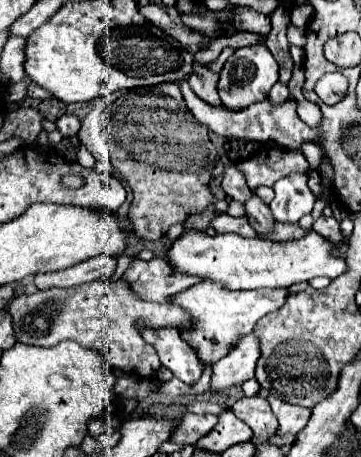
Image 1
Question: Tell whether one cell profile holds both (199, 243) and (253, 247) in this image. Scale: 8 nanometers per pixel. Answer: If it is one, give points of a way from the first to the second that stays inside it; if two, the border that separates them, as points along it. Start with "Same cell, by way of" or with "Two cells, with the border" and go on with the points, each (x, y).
Same cell, by way of (227, 247)

